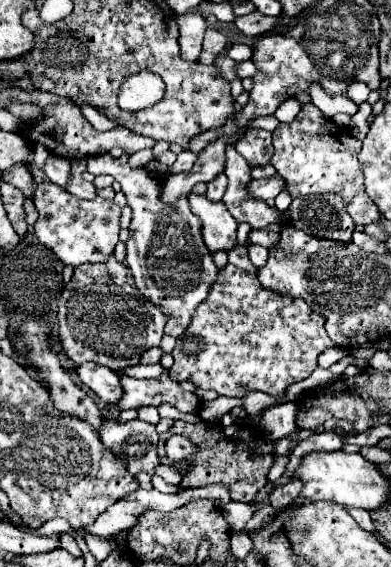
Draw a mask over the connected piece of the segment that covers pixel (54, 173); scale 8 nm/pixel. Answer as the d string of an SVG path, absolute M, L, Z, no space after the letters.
M50 155L48 161L46 161L46 167L44 167L44 173L48 175L48 179L60 187L68 187L68 181L72 179L72 173L70 173L70 161L62 159L62 157L54 157Z

